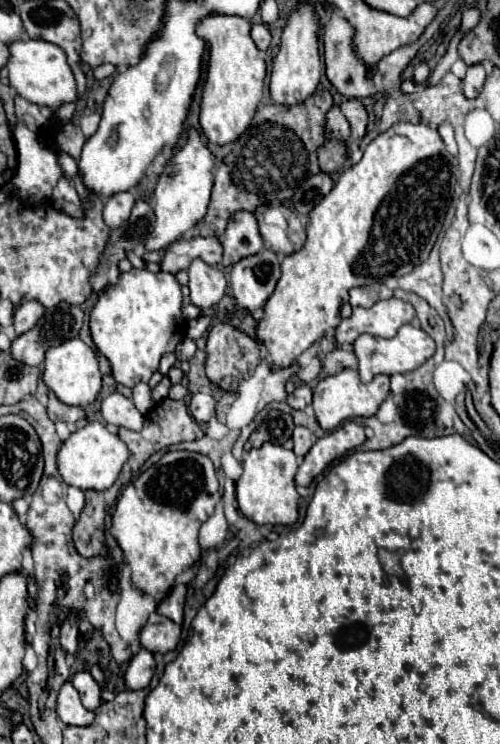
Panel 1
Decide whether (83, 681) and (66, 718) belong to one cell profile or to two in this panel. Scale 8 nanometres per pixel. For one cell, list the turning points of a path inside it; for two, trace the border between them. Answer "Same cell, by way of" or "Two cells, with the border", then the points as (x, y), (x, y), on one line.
Two cells, with the border (71, 681), (75, 690), (80, 694), (83, 706), (87, 710), (95, 712)

